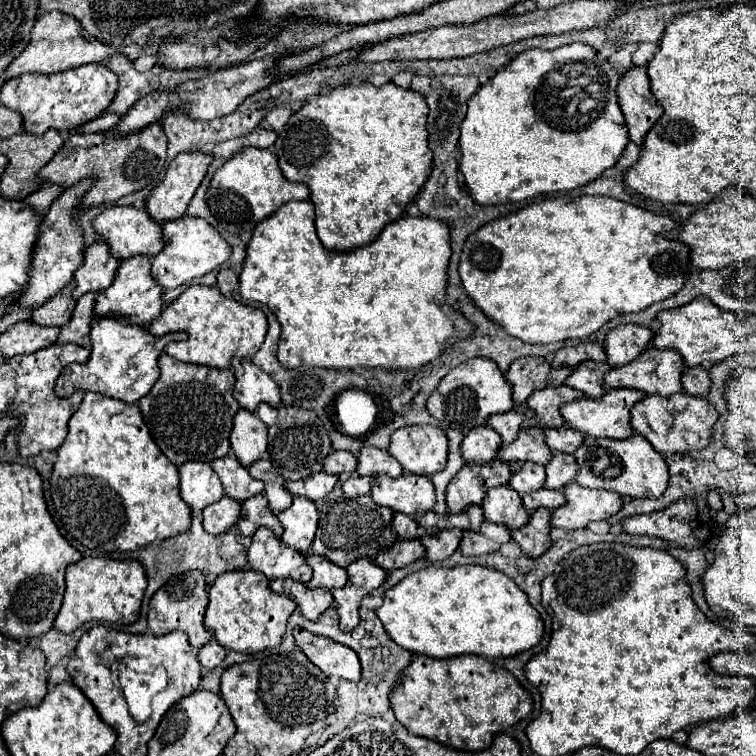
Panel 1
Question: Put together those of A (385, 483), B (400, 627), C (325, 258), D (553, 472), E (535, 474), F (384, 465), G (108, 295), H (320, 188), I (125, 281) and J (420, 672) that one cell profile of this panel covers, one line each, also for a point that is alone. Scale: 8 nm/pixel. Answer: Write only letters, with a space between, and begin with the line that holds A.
A
B
C
D
E
F
G I
H
J

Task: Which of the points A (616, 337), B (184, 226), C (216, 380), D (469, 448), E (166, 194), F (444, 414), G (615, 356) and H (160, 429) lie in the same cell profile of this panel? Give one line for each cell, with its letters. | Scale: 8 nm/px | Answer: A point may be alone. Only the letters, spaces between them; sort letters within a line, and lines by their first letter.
A G
B
C H
D
E
F

